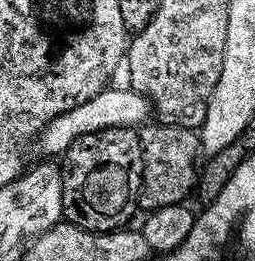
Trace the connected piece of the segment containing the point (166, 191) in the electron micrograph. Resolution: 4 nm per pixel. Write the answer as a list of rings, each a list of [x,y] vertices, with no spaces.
[[[155,121],[154,126],[146,124],[138,130],[142,145],[142,193],[140,206],[143,211],[164,208],[165,205],[185,203],[189,194],[195,193],[200,175],[200,147],[198,135],[193,130]]]

